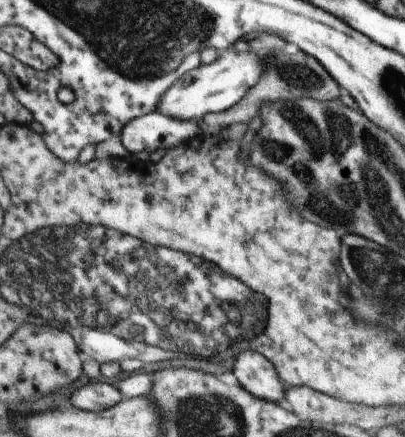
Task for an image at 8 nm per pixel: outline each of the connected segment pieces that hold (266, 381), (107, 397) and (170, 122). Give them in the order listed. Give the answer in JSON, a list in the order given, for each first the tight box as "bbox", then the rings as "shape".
[{"bbox":[233,351,286,405],"shape":[[[255,351],[242,352],[233,363],[233,374],[257,398],[285,405],[286,384],[272,362]]]},{"bbox":[69,382,124,413],"shape":[[[91,382],[80,389],[75,389],[69,400],[77,408],[100,413],[116,407],[124,397],[120,389],[111,384]]]},{"bbox":[119,111,200,157],"shape":[[[155,111],[126,124],[119,138],[131,155],[141,157],[159,148],[170,150],[199,134],[200,128],[195,121],[177,120]]]}]

